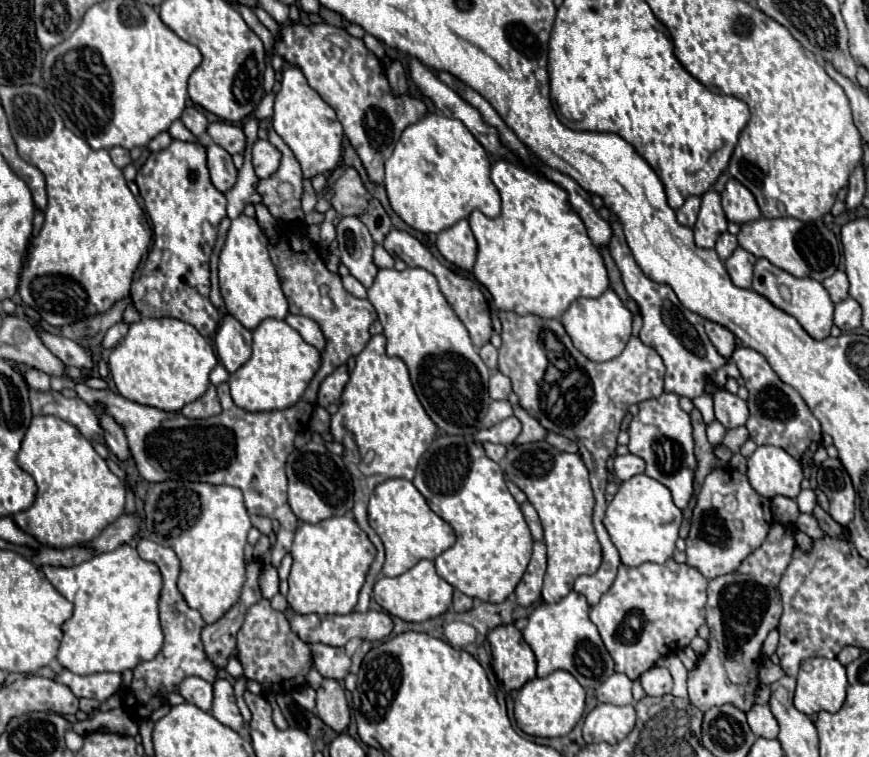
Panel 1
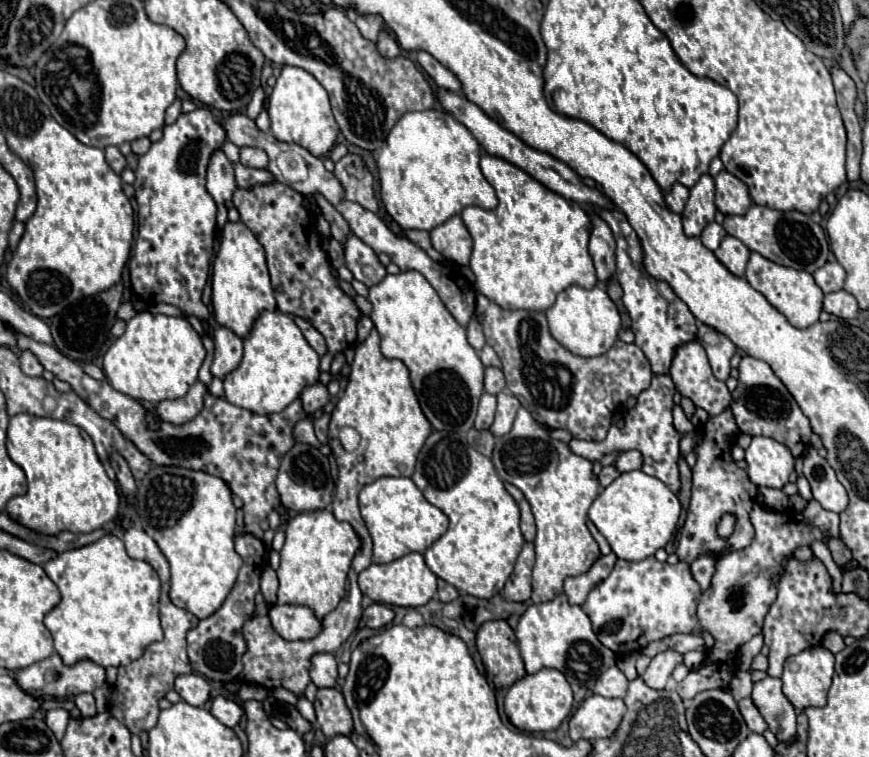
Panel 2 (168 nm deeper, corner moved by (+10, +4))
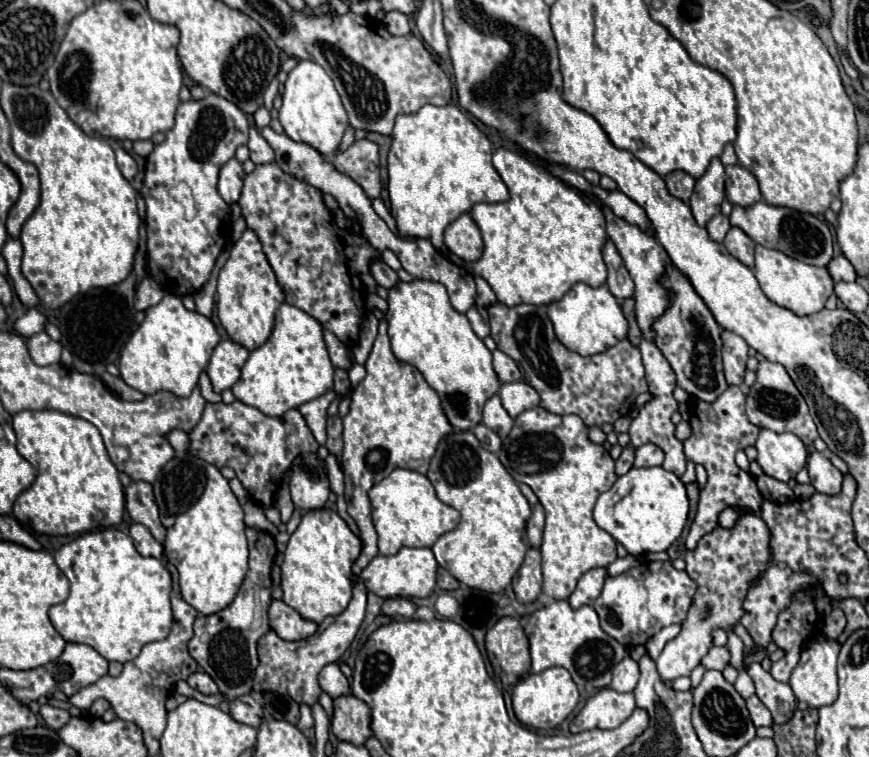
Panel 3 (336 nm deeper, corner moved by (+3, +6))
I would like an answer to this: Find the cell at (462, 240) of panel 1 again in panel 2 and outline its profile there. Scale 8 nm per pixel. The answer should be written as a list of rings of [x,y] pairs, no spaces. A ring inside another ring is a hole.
[[[453,216],[445,224],[433,228],[431,242],[433,242],[433,248],[439,250],[445,256],[445,260],[449,260],[451,264],[465,266],[469,262],[473,242],[471,242],[469,230],[465,228],[459,216]]]

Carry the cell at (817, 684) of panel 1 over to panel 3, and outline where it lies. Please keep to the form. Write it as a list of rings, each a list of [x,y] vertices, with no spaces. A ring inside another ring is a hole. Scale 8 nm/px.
[[[814,640],[802,650],[800,662],[788,684],[794,696],[810,708],[828,706],[838,696],[836,660],[840,646],[838,640]]]

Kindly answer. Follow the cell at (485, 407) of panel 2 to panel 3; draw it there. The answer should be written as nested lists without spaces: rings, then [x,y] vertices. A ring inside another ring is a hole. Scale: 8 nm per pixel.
[[[494,394],[486,404],[484,404],[484,412],[482,412],[482,422],[492,428],[500,438],[506,438],[514,420],[508,416],[508,412],[504,410],[500,396]]]

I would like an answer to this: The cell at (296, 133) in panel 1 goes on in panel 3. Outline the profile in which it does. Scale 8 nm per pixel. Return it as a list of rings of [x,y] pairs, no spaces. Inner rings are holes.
[[[300,60],[292,72],[288,72],[288,80],[284,84],[284,102],[280,112],[280,122],[284,126],[284,134],[296,142],[304,142],[316,148],[322,156],[330,158],[336,152],[344,130],[348,128],[348,116],[342,106],[340,94],[334,88],[334,82],[314,62]]]

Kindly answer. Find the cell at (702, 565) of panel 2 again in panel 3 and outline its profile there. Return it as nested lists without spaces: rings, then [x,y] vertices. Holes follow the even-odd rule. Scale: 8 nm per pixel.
[[[744,514],[732,530],[718,526],[714,532],[700,538],[696,550],[686,552],[686,572],[698,584],[698,590],[682,624],[682,632],[664,646],[660,658],[656,660],[658,674],[664,682],[690,676],[712,646],[710,632],[714,628],[730,630],[740,620],[748,584],[752,584],[752,580],[768,568],[768,540],[770,536],[764,520],[754,514]]]

